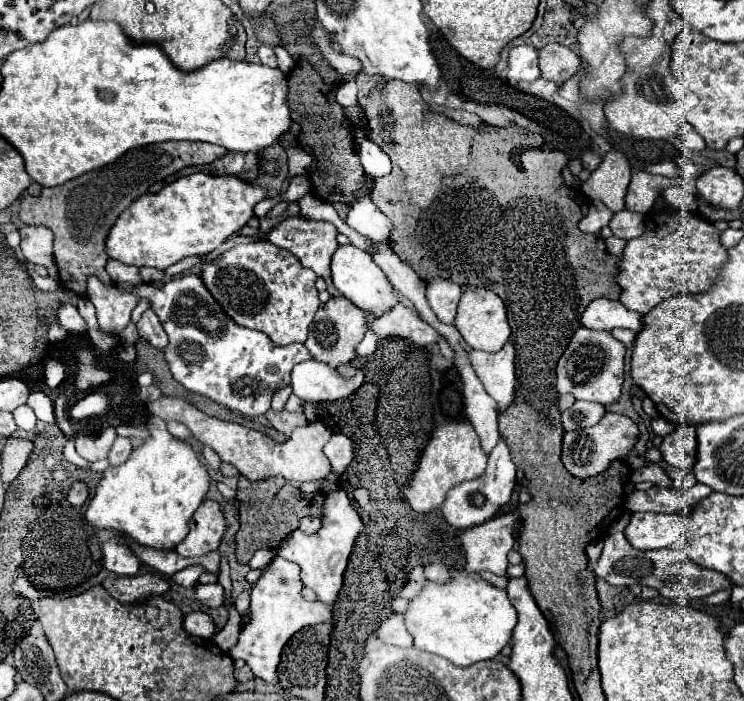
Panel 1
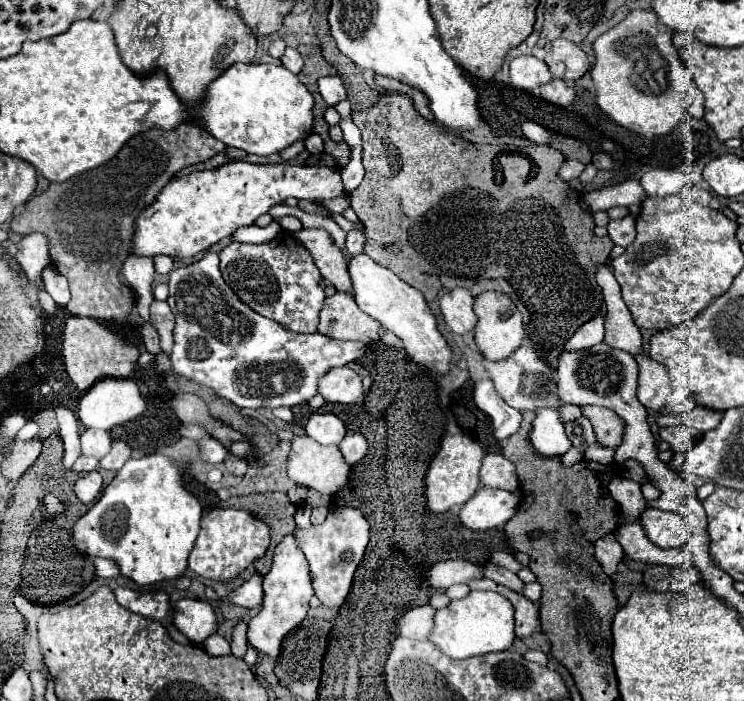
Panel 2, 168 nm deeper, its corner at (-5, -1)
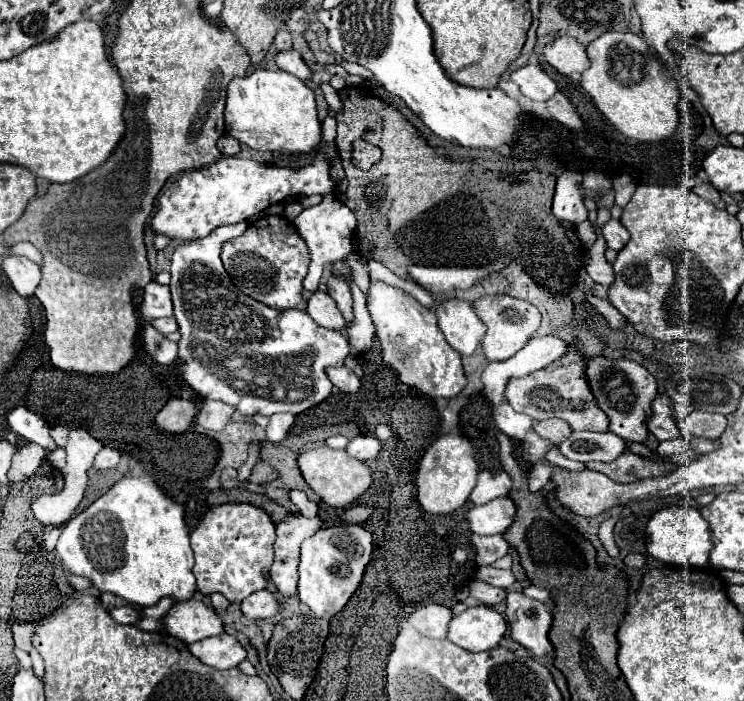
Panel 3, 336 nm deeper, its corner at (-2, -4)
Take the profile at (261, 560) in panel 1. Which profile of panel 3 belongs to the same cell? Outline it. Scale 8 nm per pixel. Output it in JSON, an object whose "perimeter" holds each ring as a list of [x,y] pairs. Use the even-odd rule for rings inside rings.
{"perimeter":[[[255,591],[241,601],[241,611],[247,619],[273,617],[281,609],[277,597],[269,591]]]}

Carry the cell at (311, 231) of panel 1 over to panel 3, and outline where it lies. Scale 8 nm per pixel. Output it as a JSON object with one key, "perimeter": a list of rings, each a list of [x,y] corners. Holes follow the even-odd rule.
{"perimeter":[[[331,275],[329,277],[329,283],[327,283],[327,291],[329,295],[337,301],[337,307],[341,309],[341,313],[345,315],[347,319],[347,325],[351,323],[351,305],[353,305],[353,297],[351,297],[351,289],[349,289],[349,281],[345,277],[339,277],[339,275]]]}

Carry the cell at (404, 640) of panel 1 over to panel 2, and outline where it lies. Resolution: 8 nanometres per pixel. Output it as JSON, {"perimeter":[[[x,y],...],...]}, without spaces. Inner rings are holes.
{"perimeter":[[[418,606],[412,608],[402,620],[402,626],[398,628],[398,632],[402,636],[412,636],[412,638],[428,638],[428,632],[434,626],[434,612],[436,608],[432,606]]]}

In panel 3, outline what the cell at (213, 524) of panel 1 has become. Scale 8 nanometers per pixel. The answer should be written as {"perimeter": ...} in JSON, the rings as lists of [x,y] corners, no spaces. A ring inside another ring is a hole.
{"perimeter":[[[225,503],[209,509],[191,533],[191,549],[195,553],[193,573],[199,591],[203,595],[219,591],[229,601],[241,601],[265,589],[267,579],[263,573],[267,573],[273,563],[273,541],[275,525],[263,509],[247,503]]]}

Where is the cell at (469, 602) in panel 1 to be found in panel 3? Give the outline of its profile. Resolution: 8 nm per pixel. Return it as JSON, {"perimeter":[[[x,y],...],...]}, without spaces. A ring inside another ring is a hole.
{"perimeter":[[[475,605],[451,619],[447,639],[461,649],[481,653],[499,647],[505,631],[507,623],[503,615],[499,615],[493,607]]]}

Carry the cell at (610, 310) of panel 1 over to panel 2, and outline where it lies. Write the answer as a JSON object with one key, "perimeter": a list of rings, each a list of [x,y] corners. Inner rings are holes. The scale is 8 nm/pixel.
{"perimeter":[[[592,318],[590,322],[584,322],[564,344],[564,352],[576,352],[586,350],[594,344],[600,344],[604,340],[604,318]]]}

